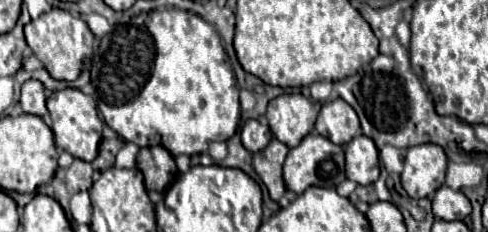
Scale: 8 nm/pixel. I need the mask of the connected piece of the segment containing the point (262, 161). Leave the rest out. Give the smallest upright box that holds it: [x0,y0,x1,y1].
[253,139,289,201]

